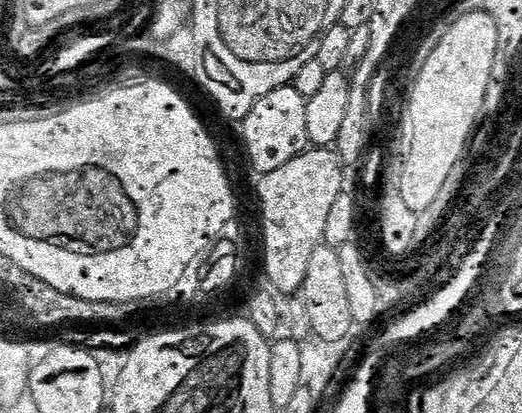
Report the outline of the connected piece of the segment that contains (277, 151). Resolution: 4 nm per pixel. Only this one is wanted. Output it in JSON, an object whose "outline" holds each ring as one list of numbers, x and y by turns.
{"outline":[[293,85,273,88,273,92,261,96,261,100,257,100,257,104,253,104,253,108,249,108,249,112,241,119,243,146,247,149,247,158,256,170,256,175,277,172,277,168,289,164,289,160,309,149,305,117,307,100]]}

